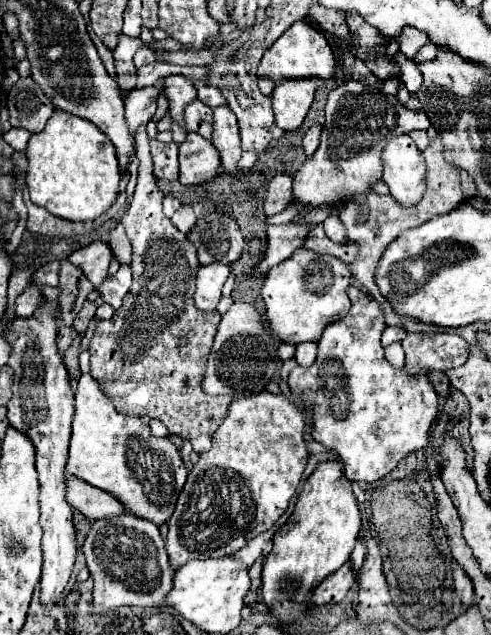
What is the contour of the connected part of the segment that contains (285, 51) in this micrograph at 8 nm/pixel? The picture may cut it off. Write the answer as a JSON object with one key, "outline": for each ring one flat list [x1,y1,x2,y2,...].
{"outline":[[296,21,294,25,290,25,290,29,286,29,286,33,282,33,282,41,270,45,266,57,262,57,260,61,258,75,266,75,274,81,298,79,298,77,332,79,336,75,336,69,338,69,336,55,328,39,322,37,322,33,318,33,318,29,314,29,308,21]]}

